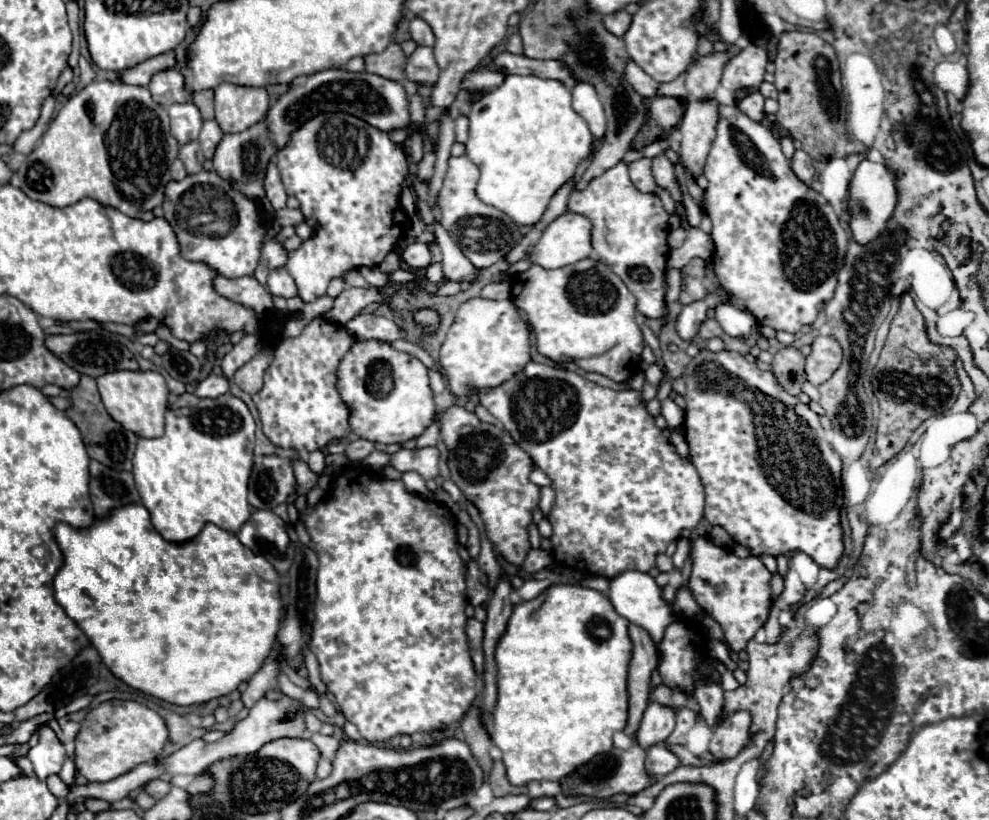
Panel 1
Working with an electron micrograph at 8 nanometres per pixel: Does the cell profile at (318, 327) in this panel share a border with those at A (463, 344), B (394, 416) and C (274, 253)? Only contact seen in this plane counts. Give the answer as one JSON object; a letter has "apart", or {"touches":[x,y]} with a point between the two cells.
{"A":"apart","B":{"touches":[340,393]},"C":"apart"}

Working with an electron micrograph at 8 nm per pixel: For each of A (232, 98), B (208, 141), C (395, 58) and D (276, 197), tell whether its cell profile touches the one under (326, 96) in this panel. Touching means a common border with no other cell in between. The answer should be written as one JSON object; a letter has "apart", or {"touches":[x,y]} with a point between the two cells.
{"A":{"touches":[250,126]},"B":{"touches":[216,146]},"C":{"touches":[384,77]},"D":{"touches":[264,187]}}

